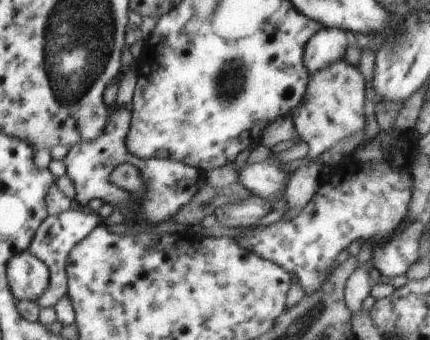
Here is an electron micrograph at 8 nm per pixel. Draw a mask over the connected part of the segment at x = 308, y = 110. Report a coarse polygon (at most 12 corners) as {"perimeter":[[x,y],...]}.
{"perimeter":[[345,59],[309,73],[291,115],[306,158],[364,131],[366,85]]}

